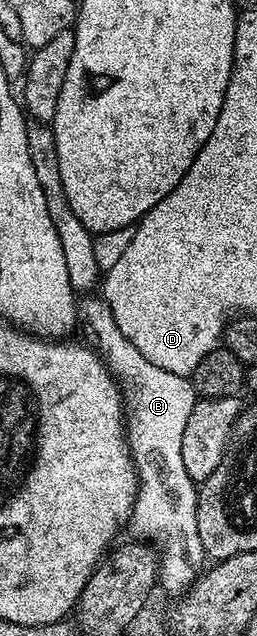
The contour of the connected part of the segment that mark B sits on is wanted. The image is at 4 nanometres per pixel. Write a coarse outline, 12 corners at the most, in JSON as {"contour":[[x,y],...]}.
{"contour":[[100,295],[77,302],[128,402],[135,538],[185,594],[204,562],[180,456],[190,377],[148,363]]}

